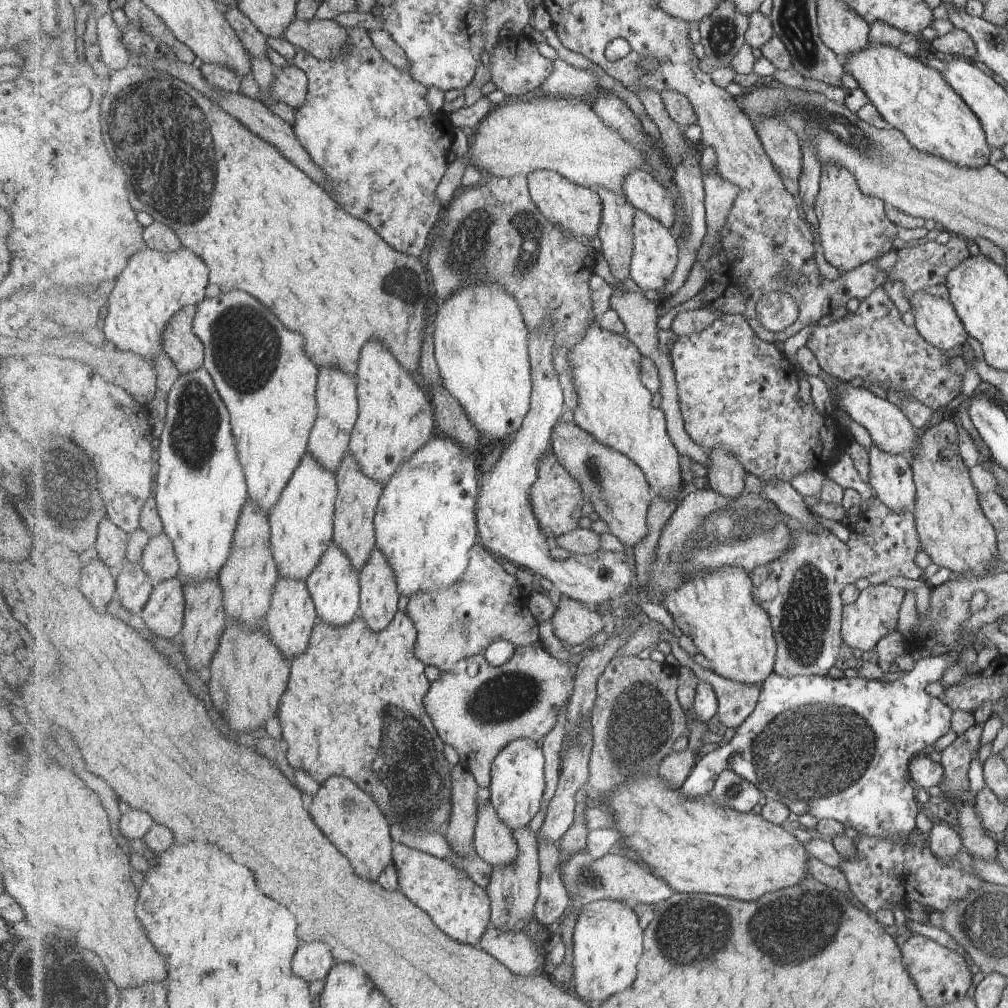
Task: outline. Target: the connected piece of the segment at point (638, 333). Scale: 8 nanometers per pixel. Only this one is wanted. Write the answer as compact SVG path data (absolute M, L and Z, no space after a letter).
M620 286L613 287L613 294L609 298L609 308L614 310L620 320L623 322L626 330L627 337L633 341L633 344L637 345L637 348L642 352L643 356L652 358L655 364L658 366L660 372L660 379L662 387L660 390L661 404L660 408L663 409L668 417L668 431L672 437L672 441L676 444L681 456L685 456L692 459L694 462L706 464L708 466L709 452L699 446L685 428L684 416L682 415L682 408L680 405L680 392L676 381L676 372L672 365L672 358L667 349L661 348L662 344L659 342L659 326L657 326L657 320L659 320L659 312L657 310L658 303L651 302L647 299L647 296L639 290L623 290Z

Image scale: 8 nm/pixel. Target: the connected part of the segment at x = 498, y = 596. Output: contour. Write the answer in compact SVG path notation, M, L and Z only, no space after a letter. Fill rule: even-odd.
M477 542L470 554L468 570L455 584L431 591L417 591L410 596L407 611L418 630L416 655L427 666L434 666L440 672L453 672L459 662L475 658L475 655L484 655L487 647L491 647L495 641L511 641L513 645L524 647L541 640L541 618L531 612L530 592L519 586L515 576L509 574L497 558L489 553L483 544Z

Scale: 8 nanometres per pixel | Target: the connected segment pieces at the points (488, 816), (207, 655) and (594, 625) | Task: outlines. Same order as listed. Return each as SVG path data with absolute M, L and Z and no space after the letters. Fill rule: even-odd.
M491 803L478 805L475 852L491 866L508 865L518 855L519 849L512 830L501 820Z
M205 580L201 582L184 582L184 593L186 596L186 611L184 616L184 628L182 630L181 650L187 654L189 662L195 668L211 666L211 662L220 647L220 638L223 636L227 614L224 609L224 592L215 580Z
M567 596L557 602L556 614L550 616L559 640L574 646L587 644L601 630L609 630L610 623L601 618L596 607Z

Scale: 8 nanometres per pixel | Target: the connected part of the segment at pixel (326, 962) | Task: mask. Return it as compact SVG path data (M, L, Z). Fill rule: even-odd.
M313 940L313 942L303 942L301 948L297 950L297 956L293 960L293 970L297 976L309 982L319 982L325 980L331 968L335 966L335 958L325 942Z

